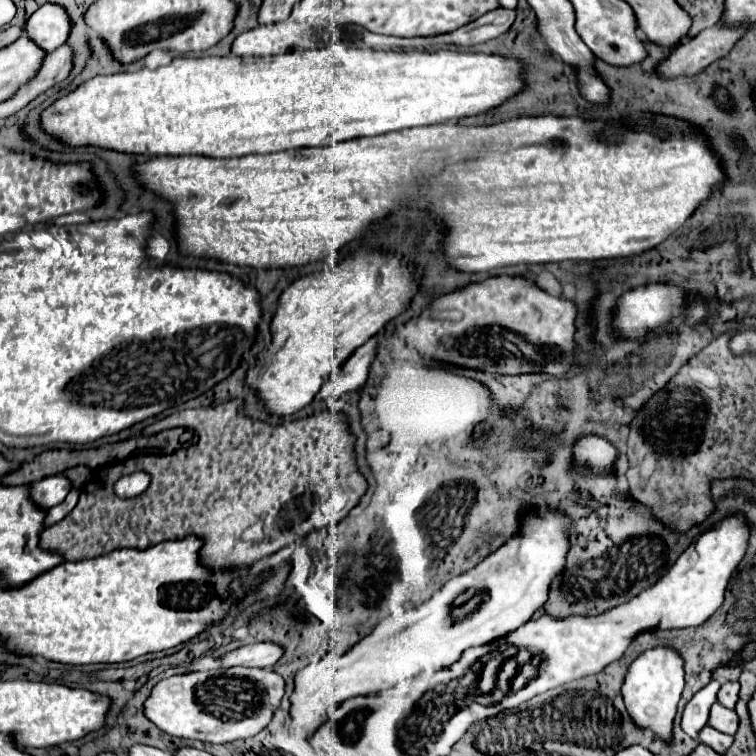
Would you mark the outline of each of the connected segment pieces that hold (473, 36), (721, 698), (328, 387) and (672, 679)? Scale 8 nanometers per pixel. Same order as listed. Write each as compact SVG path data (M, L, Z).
M496 9L496 11L490 11L488 15L476 19L470 29L468 25L452 31L452 33L446 33L446 35L434 35L434 37L424 37L422 39L422 47L430 47L430 45L436 45L436 43L454 43L454 45L478 45L478 43L484 43L484 41L490 41L502 33L506 33L510 29L510 25L514 23L516 19L516 11L512 9Z
M726 681L718 691L718 703L722 703L728 709L734 709L734 705L738 701L738 691L740 691L738 681Z
M372 337L370 341L366 341L362 347L358 347L346 361L346 367L338 369L336 373L330 375L330 379L322 385L320 393L316 395L318 401L326 401L326 399L338 399L342 393L348 395L352 391L358 391L366 377L368 377L368 367L372 363L372 355L378 347L378 339Z
M656 647L656 649L644 651L630 665L624 685L622 685L622 697L624 697L626 711L636 727L654 733L664 743L670 743L672 741L672 721L676 715L682 689L684 689L684 661L670 647L666 649Z

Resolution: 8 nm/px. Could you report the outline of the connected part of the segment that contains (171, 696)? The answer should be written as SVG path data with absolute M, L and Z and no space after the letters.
M252 643L222 655L220 667L230 669L210 669L162 679L152 687L148 699L144 701L144 715L164 733L184 739L230 743L236 739L254 737L270 723L272 713L278 709L284 695L282 677L270 669L278 661L280 653L282 649L272 643Z

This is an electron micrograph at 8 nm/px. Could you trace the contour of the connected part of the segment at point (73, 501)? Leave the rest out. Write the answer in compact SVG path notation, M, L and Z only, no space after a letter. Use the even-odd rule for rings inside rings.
M72 488L61 504L53 507L52 509L50 509L50 511L48 511L47 517L44 521L43 529L59 522L68 513L70 513L70 511L78 503L79 496L80 492L77 489Z

